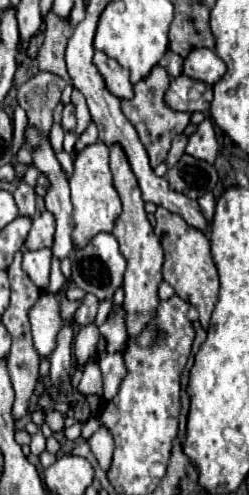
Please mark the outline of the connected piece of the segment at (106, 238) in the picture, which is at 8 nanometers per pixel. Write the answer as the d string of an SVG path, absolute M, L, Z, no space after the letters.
M101 232L95 238L91 238L91 242L85 248L73 248L73 252L69 254L71 258L71 280L75 282L75 286L79 286L85 292L95 294L99 300L111 298L115 294L115 290L123 284L123 272L125 272L125 258L119 252L117 246L117 238L113 234Z

